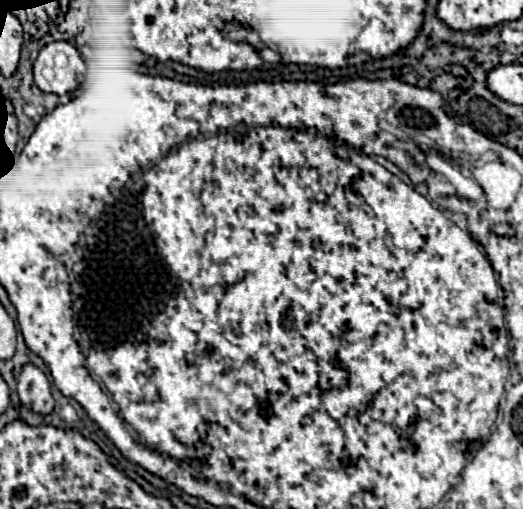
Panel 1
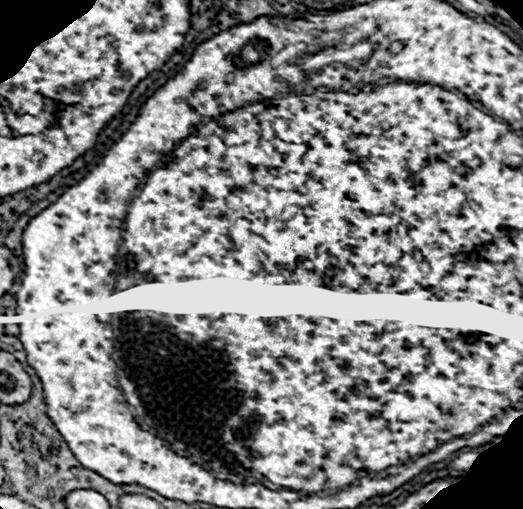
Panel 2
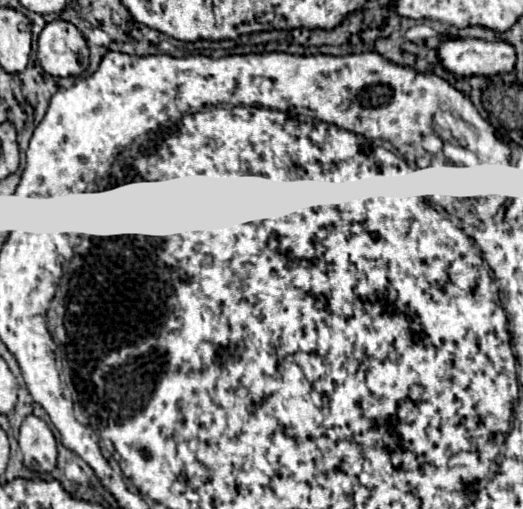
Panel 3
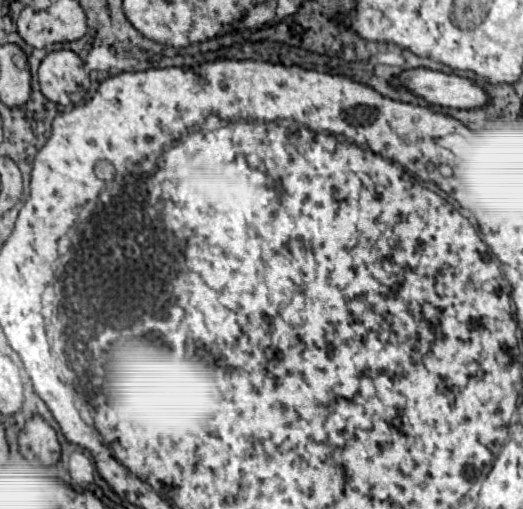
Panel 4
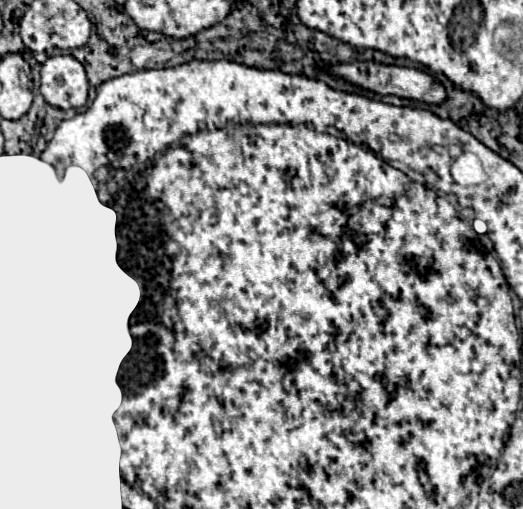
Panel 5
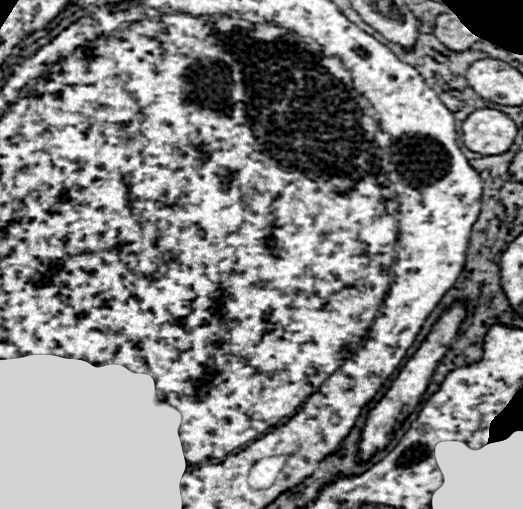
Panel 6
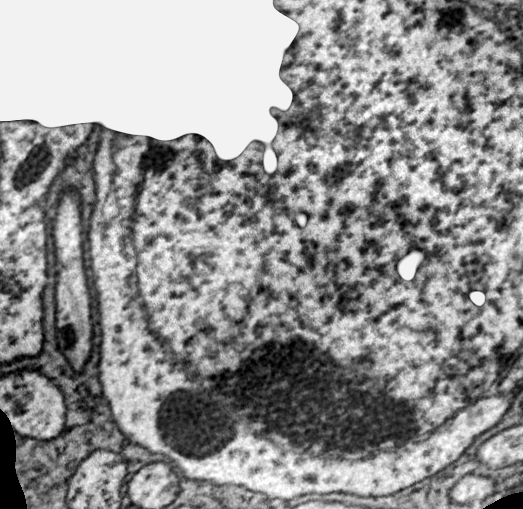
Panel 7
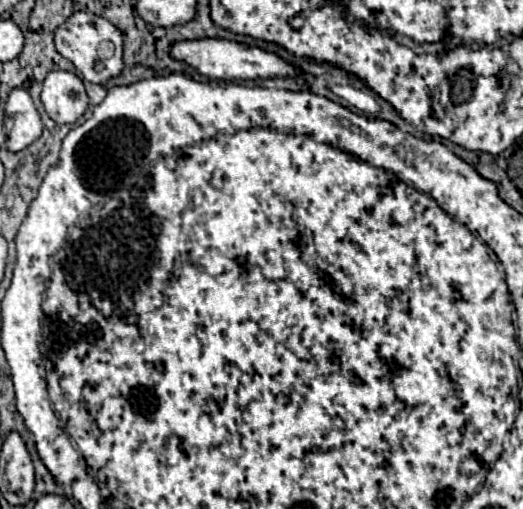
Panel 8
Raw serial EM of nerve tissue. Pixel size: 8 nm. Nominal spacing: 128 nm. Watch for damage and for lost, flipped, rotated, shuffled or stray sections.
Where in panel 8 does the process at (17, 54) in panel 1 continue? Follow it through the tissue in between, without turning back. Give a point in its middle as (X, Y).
(23, 125)

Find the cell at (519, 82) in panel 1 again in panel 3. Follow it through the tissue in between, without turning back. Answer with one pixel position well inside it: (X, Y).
(464, 58)

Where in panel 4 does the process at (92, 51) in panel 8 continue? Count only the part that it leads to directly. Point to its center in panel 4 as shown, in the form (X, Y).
(53, 18)

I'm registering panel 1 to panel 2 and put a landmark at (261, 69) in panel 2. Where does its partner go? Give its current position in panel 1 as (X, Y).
(390, 130)

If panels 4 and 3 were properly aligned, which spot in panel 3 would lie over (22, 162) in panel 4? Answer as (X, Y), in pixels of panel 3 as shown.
(22, 143)

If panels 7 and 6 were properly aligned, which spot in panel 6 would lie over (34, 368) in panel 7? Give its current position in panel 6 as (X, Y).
(512, 295)

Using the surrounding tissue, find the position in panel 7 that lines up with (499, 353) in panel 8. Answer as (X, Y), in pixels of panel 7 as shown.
(298, 0)

